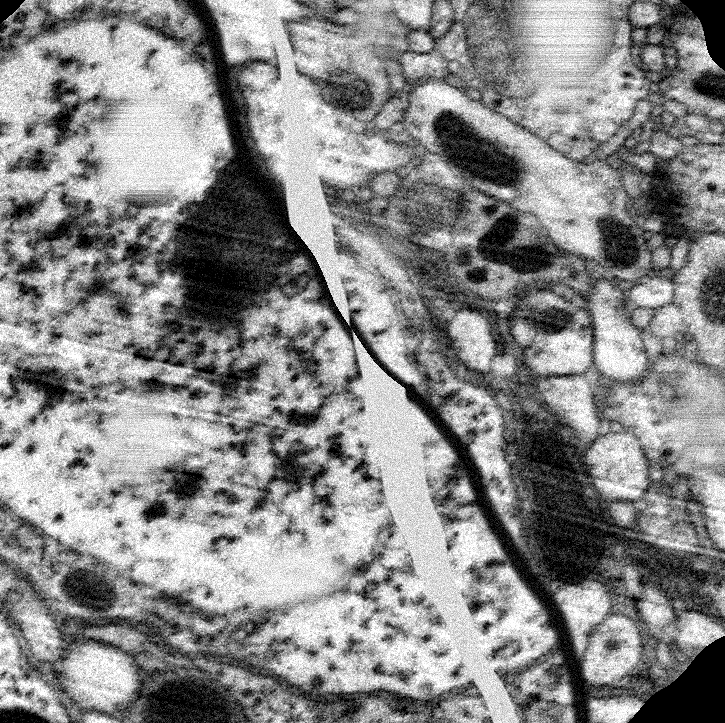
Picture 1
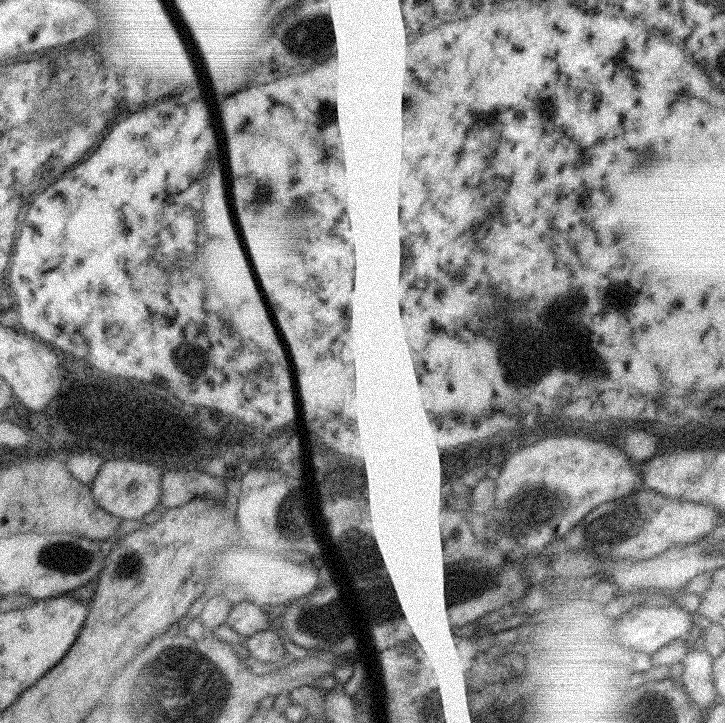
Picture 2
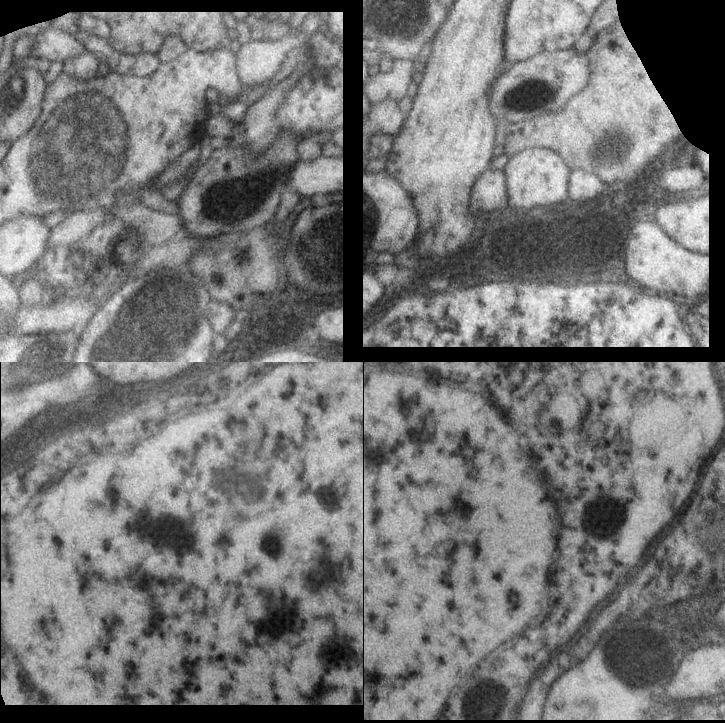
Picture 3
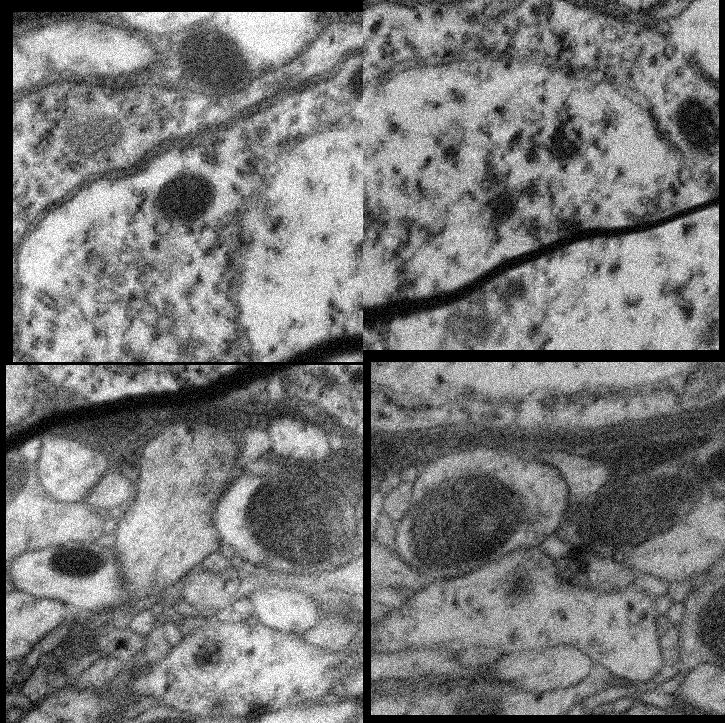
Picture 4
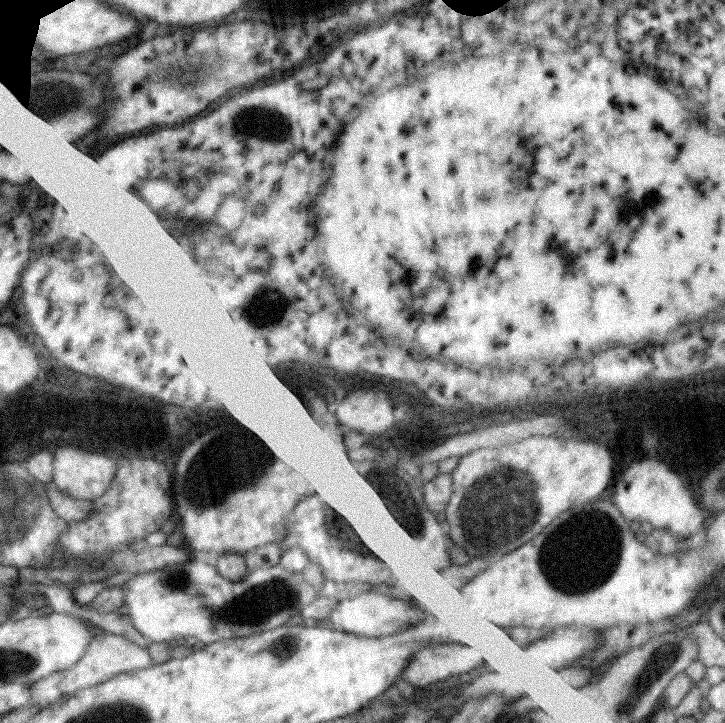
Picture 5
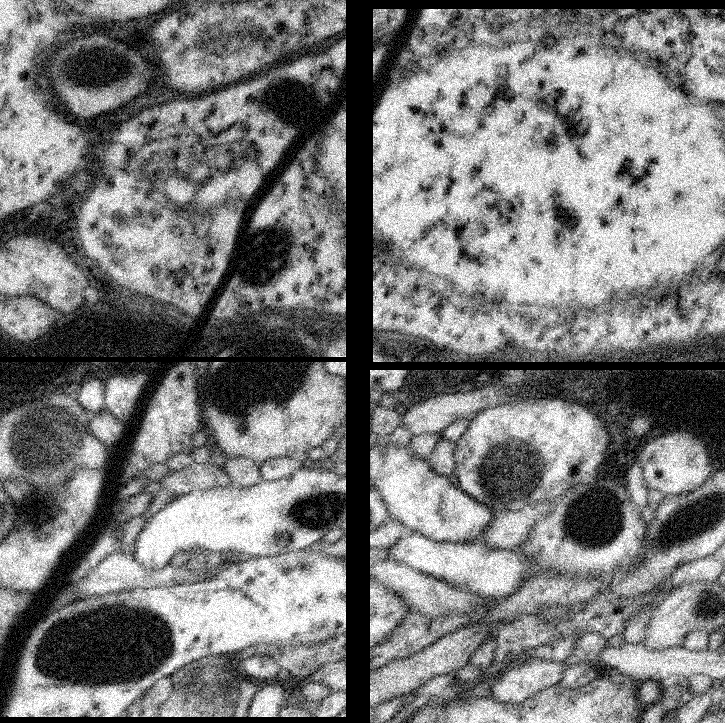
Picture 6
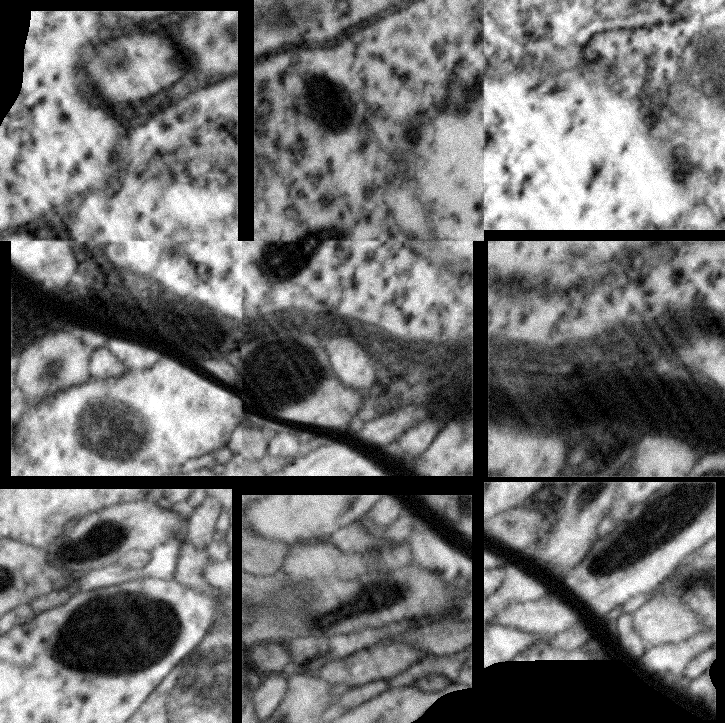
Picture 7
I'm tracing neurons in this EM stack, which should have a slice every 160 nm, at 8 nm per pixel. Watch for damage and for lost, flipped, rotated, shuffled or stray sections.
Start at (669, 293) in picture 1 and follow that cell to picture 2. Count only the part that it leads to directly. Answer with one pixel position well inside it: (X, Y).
(246, 617)

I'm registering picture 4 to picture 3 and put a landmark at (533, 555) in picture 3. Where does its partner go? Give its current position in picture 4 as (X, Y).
(256, 200)

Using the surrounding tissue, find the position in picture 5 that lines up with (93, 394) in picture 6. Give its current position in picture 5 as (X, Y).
(35, 464)

